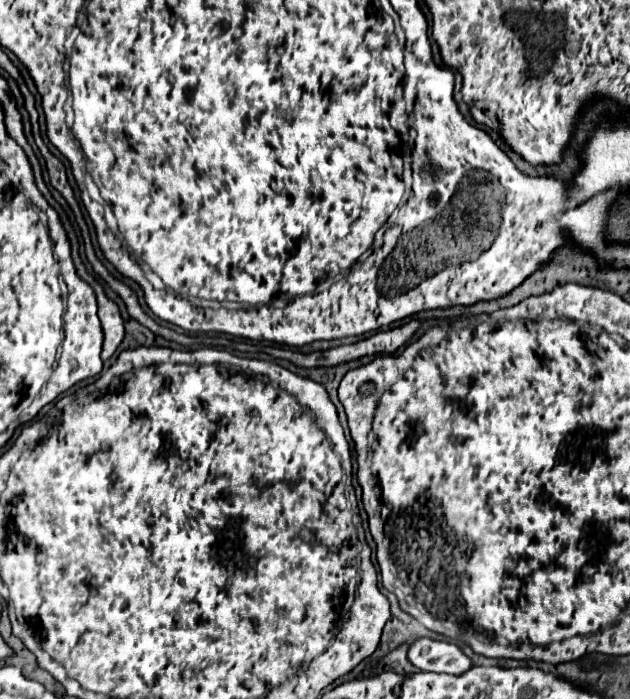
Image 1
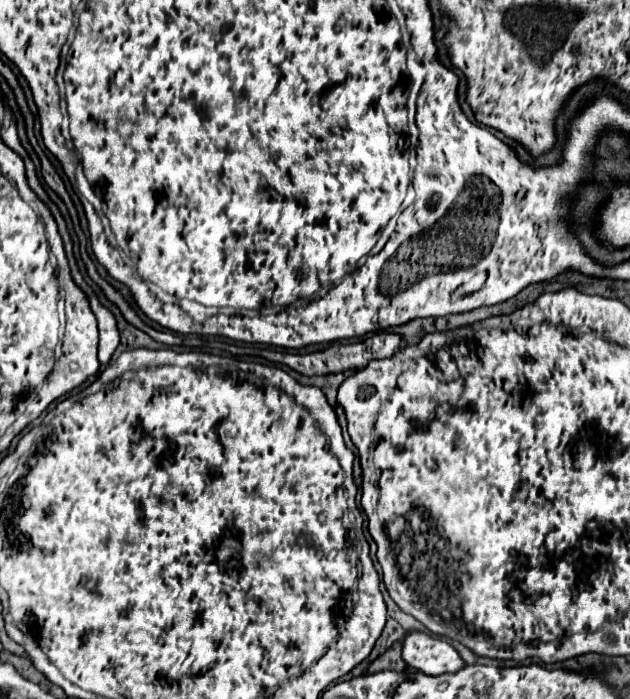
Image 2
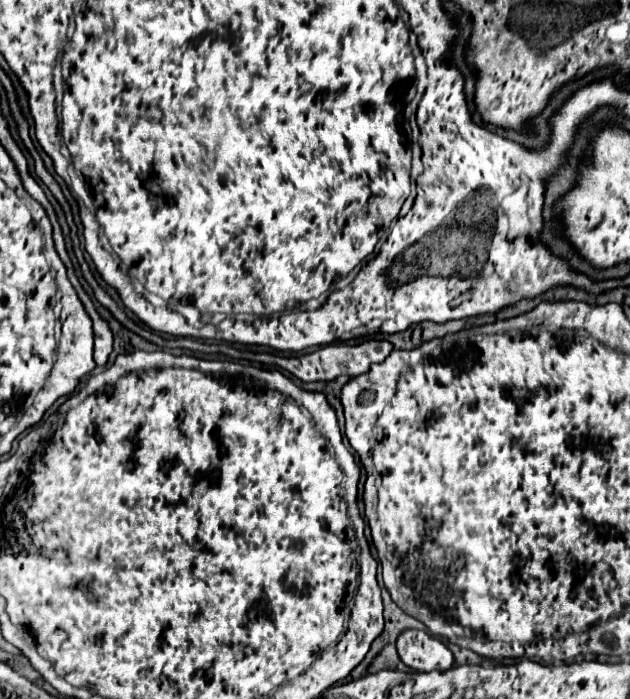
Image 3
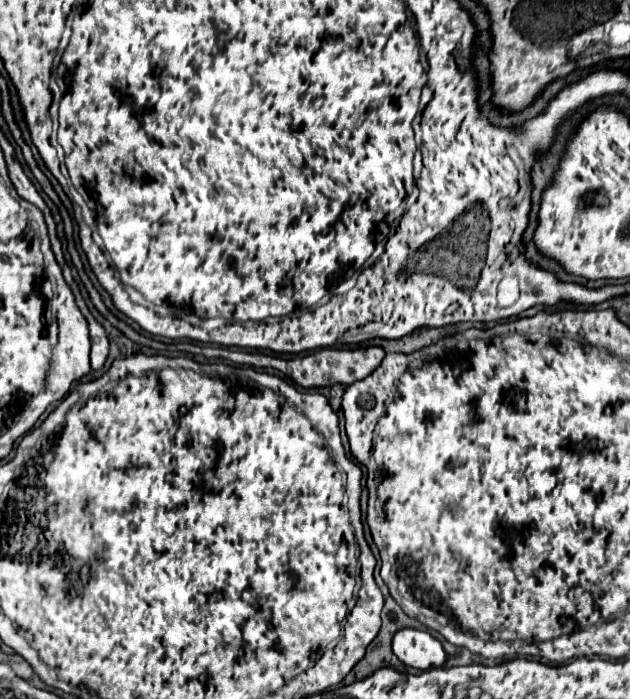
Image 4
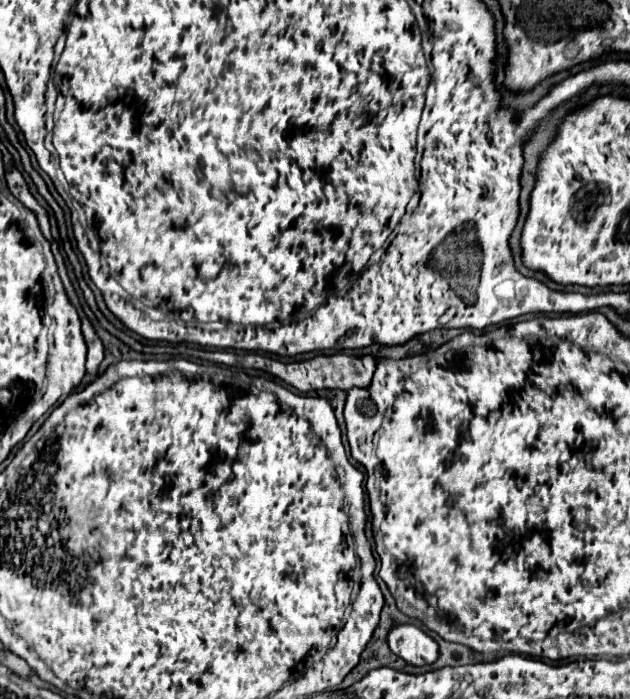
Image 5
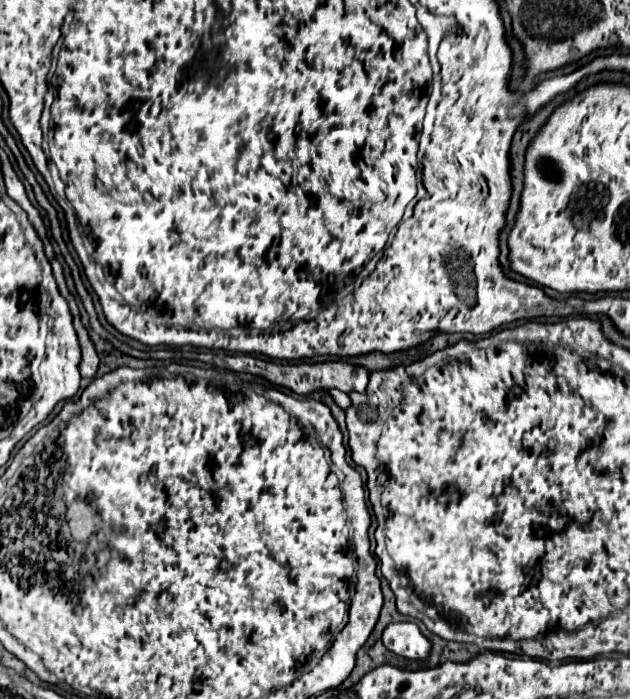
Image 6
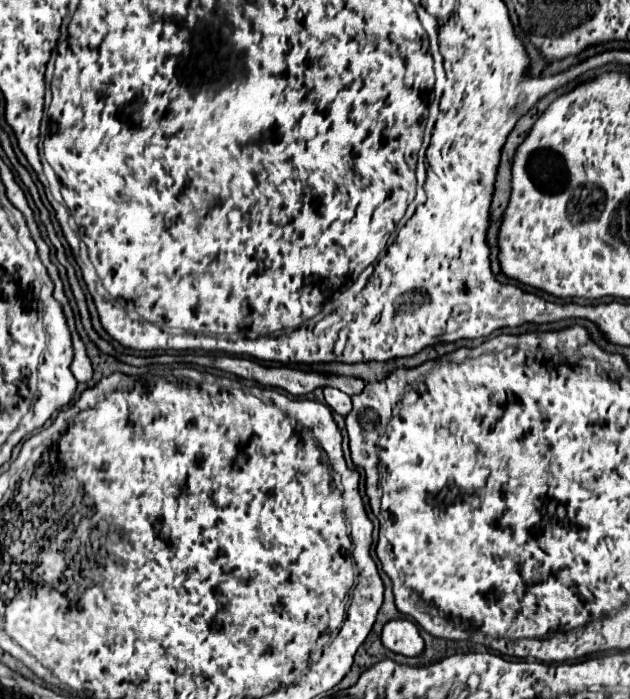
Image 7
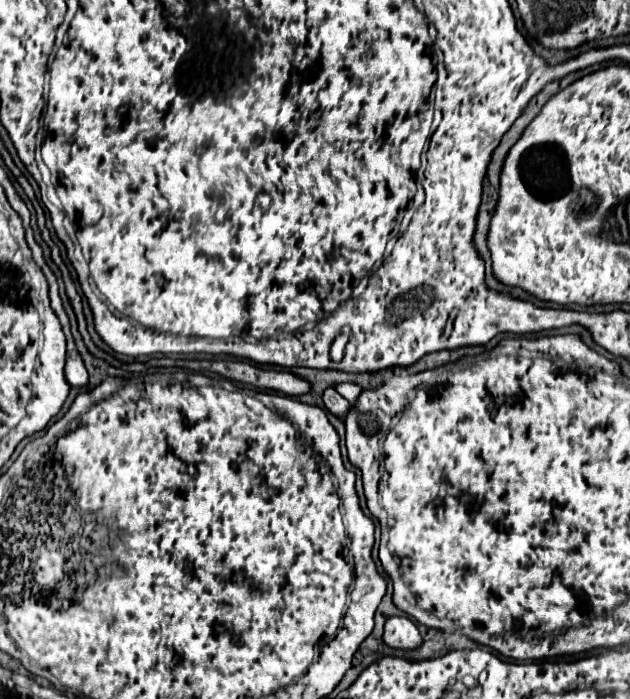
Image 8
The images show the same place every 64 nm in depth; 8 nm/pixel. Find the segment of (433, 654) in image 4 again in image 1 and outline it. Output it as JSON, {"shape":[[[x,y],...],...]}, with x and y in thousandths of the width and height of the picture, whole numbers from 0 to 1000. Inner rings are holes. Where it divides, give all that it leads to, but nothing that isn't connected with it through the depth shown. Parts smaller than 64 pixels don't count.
{"shape":[[[660,913],[648,927],[648,944],[673,961],[705,961],[705,964],[733,964],[740,961],[749,947],[737,938],[737,933],[705,916],[686,916],[686,913]]]}

